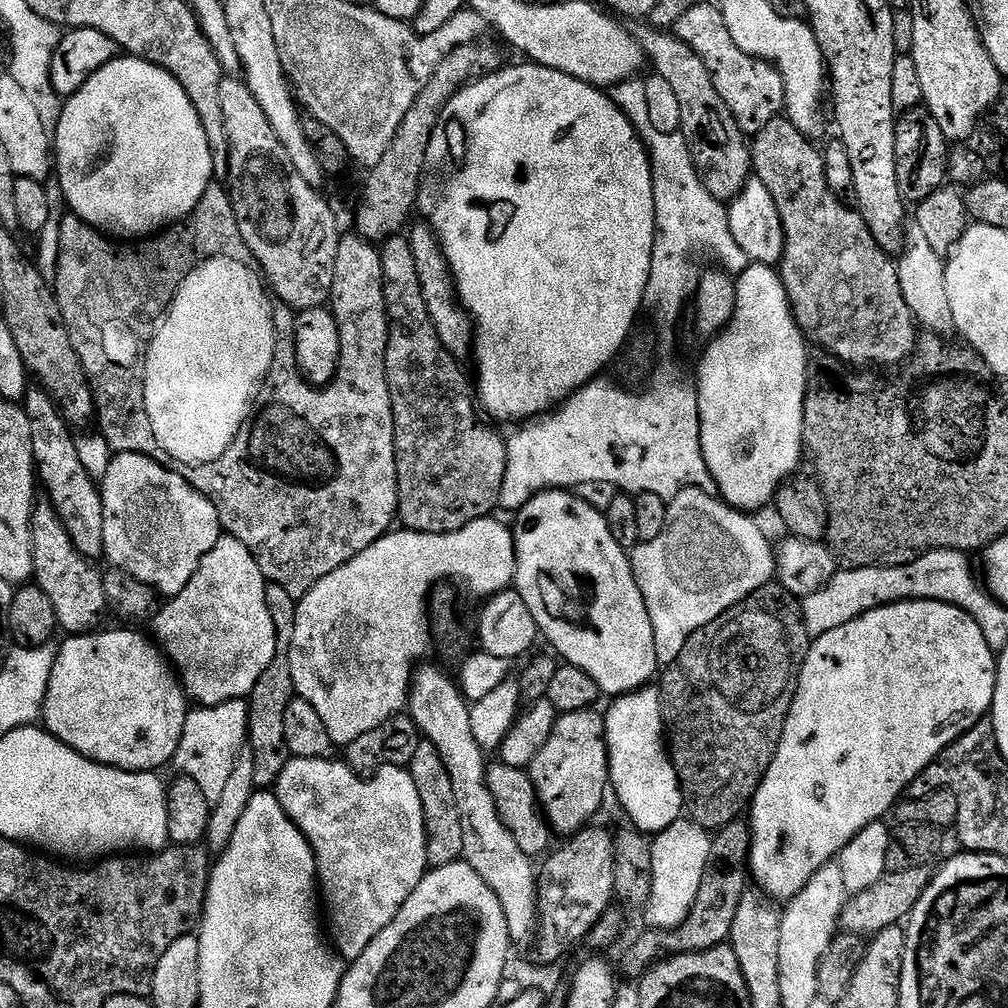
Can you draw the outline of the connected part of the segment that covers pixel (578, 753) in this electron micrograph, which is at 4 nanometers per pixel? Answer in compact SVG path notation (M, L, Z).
M587 708L577 712L565 712L557 719L550 738L546 738L546 746L534 754L530 765L532 785L536 791L536 798L540 802L540 811L548 821L553 833L568 838L589 827L596 816L596 811L604 804L604 795L609 795L610 781L608 779L608 743L604 718L599 711Z

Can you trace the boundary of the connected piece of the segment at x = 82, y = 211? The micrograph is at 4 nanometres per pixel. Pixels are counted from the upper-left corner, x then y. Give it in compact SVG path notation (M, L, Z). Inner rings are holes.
M127 54L102 66L102 70L95 72L73 96L63 101L60 121L54 133L54 172L57 177L60 175L64 200L72 207L69 209L74 215L85 220L90 227L97 228L105 236L120 242L135 242L157 235L173 224L185 220L194 210L194 206L198 206L202 194L206 194L209 184L214 180L210 142L206 142L206 130L202 130L202 122L198 122L198 110L194 110L186 90L182 90L180 83L166 70Z

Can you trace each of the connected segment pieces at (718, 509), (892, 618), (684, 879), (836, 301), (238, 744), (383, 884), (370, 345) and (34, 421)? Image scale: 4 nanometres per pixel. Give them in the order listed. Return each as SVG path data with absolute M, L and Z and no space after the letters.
M697 488L682 490L668 501L666 526L658 538L631 549L630 559L634 582L642 590L642 602L646 602L646 614L650 614L650 626L654 626L654 650L657 665L667 666L678 658L682 646L702 626L714 622L735 604L741 604L776 574L776 553L773 541L758 530L755 519L749 513L732 508L719 495L711 496Z
M900 600L897 604L887 604L881 608L870 610L866 614L862 614L858 618L854 618L854 622L850 622L846 626L838 626L838 630L830 630L830 634L822 634L815 637L811 641L808 657L804 659L804 665L800 671L800 681L796 687L796 697L790 706L790 714L786 718L786 726L782 730L782 738L778 742L778 750L774 754L774 762L770 762L770 770L766 770L764 780L760 784L760 789L756 792L755 798L752 799L750 805L751 827L751 848L748 854L747 863L750 865L750 876L754 881L755 887L759 889L763 895L767 896L769 901L787 902L793 900L798 893L810 882L810 878L814 878L814 874L818 874L818 870L822 870L828 864L833 863L839 857L840 852L849 842L852 841L866 826L883 821L884 815L891 813L895 809L898 801L907 793L910 782L914 782L914 778L918 778L918 774L922 774L922 770L926 770L926 766L930 766L930 762L934 762L934 758L938 758L938 754L942 754L942 750L946 750L946 746L950 746L962 734L966 734L980 720L985 719L991 713L992 703L994 702L994 690L996 689L996 665L998 663L997 653L990 650L990 646L986 642L986 634L982 634L982 626L978 626L978 622L974 622L974 618L970 618L970 614L966 614L966 610L958 610L958 606L947 604L946 602L938 602L937 600Z
M681 818L673 822L664 832L655 833L652 845L652 889L650 898L642 915L649 929L671 929L683 923L691 912L698 896L698 888L702 885L702 874L706 870L707 858L710 856L710 848L713 837L709 829L696 823L691 818Z
M778 118L774 122L768 123L766 126L762 126L762 130L758 133L755 133L751 137L750 147L752 150L752 170L755 176L755 179L760 180L762 182L762 186L766 186L766 190L770 190L770 195L774 198L774 206L778 206L778 214L782 218L782 226L784 227L784 253L782 254L782 258L780 259L780 263L778 265L778 271L780 274L780 280L784 284L784 289L786 290L786 294L788 295L788 301L792 304L792 316L796 319L796 324L800 327L800 333L804 335L805 341L809 345L815 346L817 344L817 349L823 350L827 355L835 356L837 360L841 360L843 364L847 364L856 370L864 370L860 368L888 368L891 364L900 364L903 365L905 362L911 361L912 353L916 350L916 345L918 343L918 335L916 336L916 328L918 329L918 321L915 316L912 315L912 311L910 310L910 306L906 306L906 298L902 294L902 282L900 281L900 270L897 264L897 261L893 259L889 253L884 251L882 246L878 246L878 242L871 238L865 238L866 229L864 226L864 220L861 218L859 211L855 207L849 206L845 201L839 200L834 193L830 191L830 185L826 182L826 170L824 169L824 157L822 155L821 149L818 147L815 148L813 141L809 139L807 136L803 136L795 126L792 125L786 118Z
M247 699L222 702L218 706L210 706L209 708L193 707L186 718L186 726L182 726L182 742L178 742L174 768L177 768L177 773L180 776L188 776L194 782L198 782L202 794L206 794L208 801L215 806L226 787L226 781L230 779L230 773L234 771L234 762L238 762L238 754L246 747L247 738Z
M292 758L276 780L274 791L278 802L282 802L282 810L302 830L316 856L318 888L326 909L331 943L341 960L357 960L362 950L394 922L398 910L402 910L406 898L414 894L418 882L422 882L430 868L422 798L418 798L412 773L408 768L380 768L365 778L351 772L347 763L340 761L339 764L336 758Z
M355 234L341 235L338 246L337 261L334 267L333 288L330 299L332 313L336 316L336 321L340 324L340 365L336 371L336 376L332 383L324 388L313 388L301 378L299 370L296 369L296 331L294 330L294 312L285 306L276 306L272 309L274 326L276 327L276 349L274 350L274 362L270 366L268 376L260 386L258 393L258 404L264 409L260 413L249 419L248 423L240 428L240 433L234 438L234 442L218 458L209 464L182 464L178 471L194 490L198 490L206 496L209 502L218 510L220 527L227 535L238 538L242 546L254 554L258 566L262 570L265 580L269 584L282 586L286 594L290 594L295 601L300 601L326 574L334 574L338 566L350 562L362 550L366 550L374 542L378 542L382 537L387 536L390 529L397 523L400 503L398 502L398 478L396 477L396 427L394 426L394 414L392 413L392 395L388 385L388 375L386 374L386 350L388 349L388 307L384 297L384 271L382 270L382 258L380 248L371 240L364 240Z
M29 387L23 398L22 407L26 418L30 418L30 442L34 446L34 462L38 469L39 483L43 491L44 488L48 491L47 499L54 506L58 518L62 518L77 550L89 558L103 557L104 507L100 489L97 481L78 458L77 437L72 436L73 429L45 388Z

